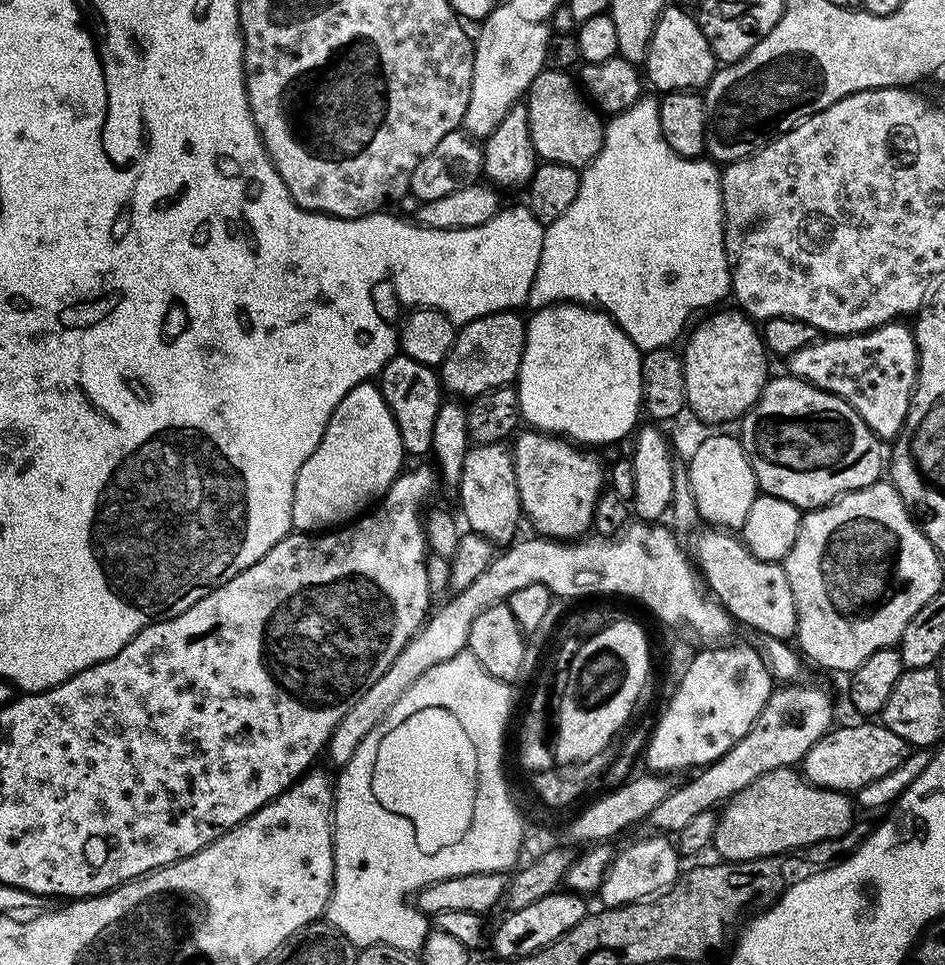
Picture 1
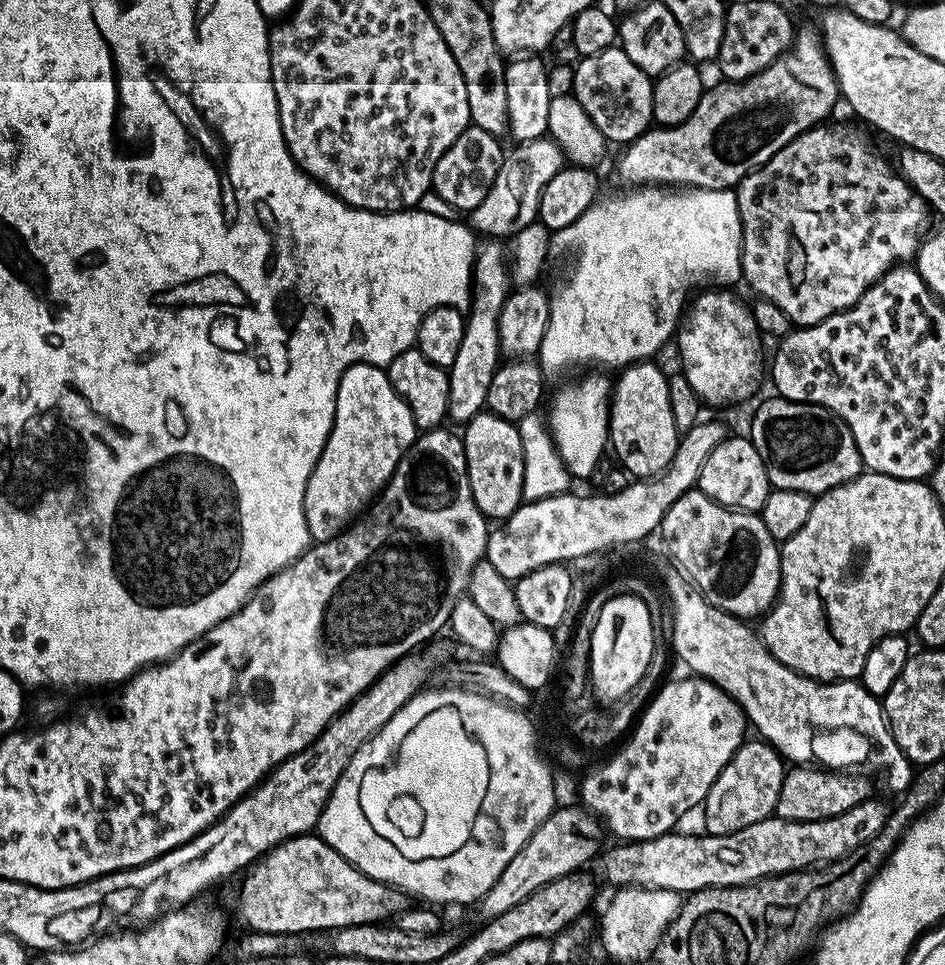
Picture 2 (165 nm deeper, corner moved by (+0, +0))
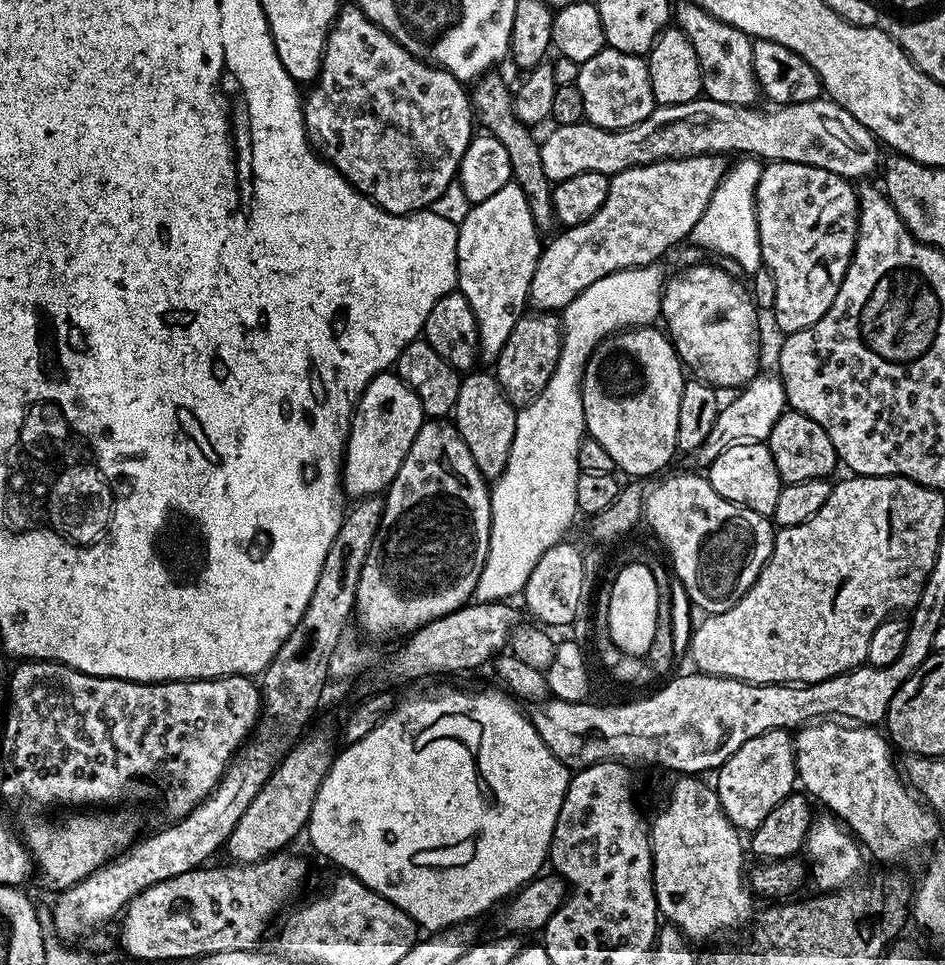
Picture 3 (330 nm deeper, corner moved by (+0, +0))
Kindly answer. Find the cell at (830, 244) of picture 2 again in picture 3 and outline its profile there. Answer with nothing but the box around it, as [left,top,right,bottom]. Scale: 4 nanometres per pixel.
[756,160,860,333]

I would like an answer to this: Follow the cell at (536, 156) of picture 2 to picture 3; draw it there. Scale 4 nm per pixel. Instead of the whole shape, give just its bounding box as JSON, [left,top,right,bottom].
[539,98,882,182]

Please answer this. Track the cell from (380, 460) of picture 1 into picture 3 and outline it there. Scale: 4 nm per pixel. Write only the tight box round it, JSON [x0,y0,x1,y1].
[342,371,426,498]

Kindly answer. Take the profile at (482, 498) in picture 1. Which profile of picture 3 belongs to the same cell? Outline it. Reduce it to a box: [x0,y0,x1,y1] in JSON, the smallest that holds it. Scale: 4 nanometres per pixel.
[454,371,517,482]

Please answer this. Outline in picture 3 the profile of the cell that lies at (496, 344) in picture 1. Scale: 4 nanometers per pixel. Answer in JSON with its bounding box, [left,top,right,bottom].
[528,154,726,313]

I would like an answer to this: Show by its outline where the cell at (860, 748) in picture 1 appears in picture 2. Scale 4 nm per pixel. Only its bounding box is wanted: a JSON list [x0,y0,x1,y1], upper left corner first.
[775,766,873,822]

